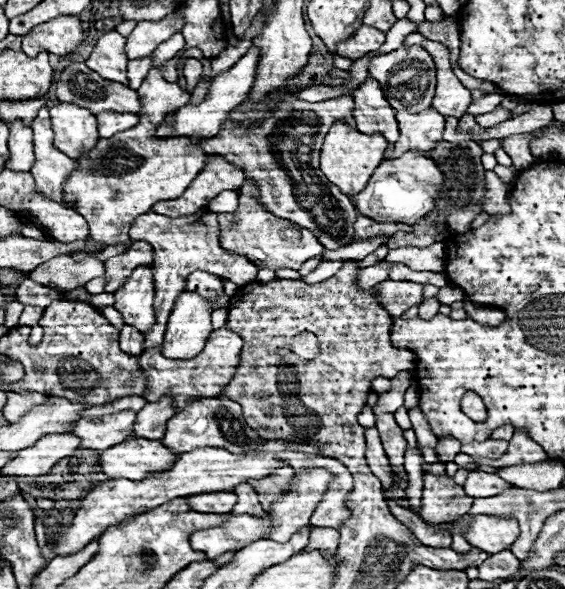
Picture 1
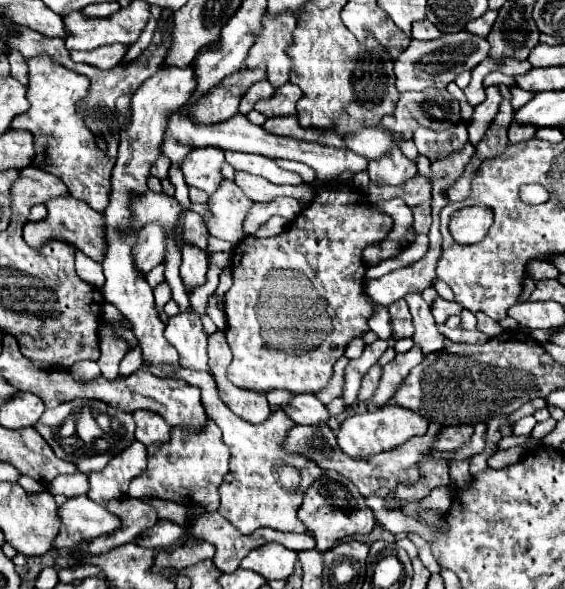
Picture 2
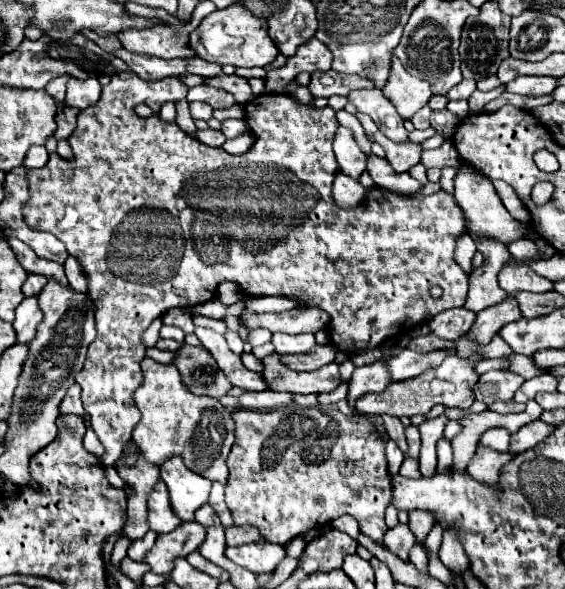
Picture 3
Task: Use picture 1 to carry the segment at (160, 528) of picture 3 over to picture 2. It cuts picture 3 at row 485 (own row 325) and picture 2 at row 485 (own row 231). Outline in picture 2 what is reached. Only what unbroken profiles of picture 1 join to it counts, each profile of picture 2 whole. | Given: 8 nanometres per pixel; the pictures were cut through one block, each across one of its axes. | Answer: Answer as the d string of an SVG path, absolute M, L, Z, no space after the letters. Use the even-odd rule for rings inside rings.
M206 420L198 432L190 432L182 426L172 428L170 442L160 448L148 448L148 468L144 478L134 478L128 494L134 498L160 498L178 504L204 504L210 512L220 504L218 486L228 472L230 450L222 442L222 432L214 420Z

